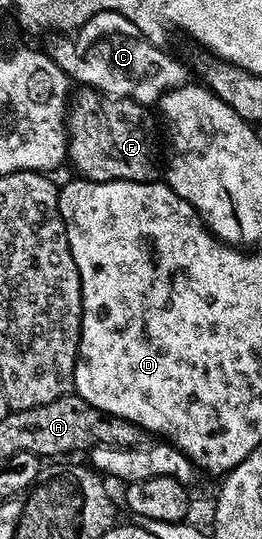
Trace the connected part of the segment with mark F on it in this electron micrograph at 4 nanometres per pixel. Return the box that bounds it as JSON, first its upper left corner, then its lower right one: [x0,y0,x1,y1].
[66,86,162,182]

